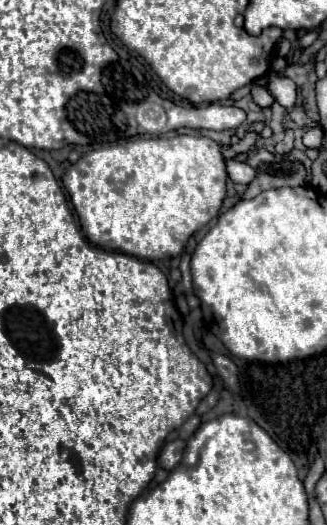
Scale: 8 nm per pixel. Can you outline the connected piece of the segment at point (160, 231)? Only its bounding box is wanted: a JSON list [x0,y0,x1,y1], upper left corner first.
[63,135,227,261]

